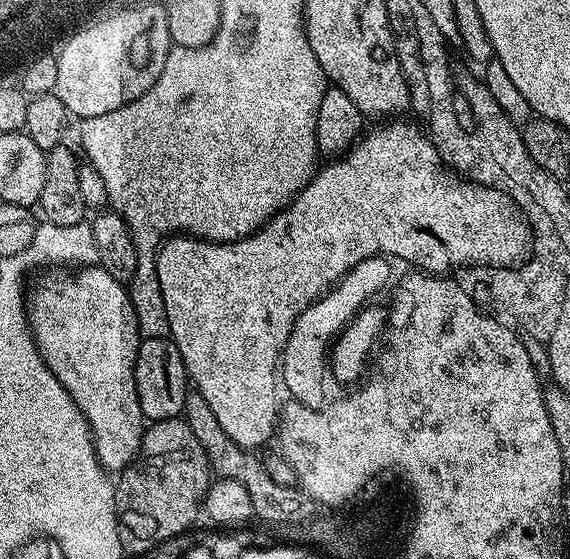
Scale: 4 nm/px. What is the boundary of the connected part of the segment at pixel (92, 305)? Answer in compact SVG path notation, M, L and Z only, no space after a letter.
M98 264L85 266L83 268L73 269L71 272L48 272L45 278L40 278L36 282L36 287L31 287L30 293L26 298L26 306L28 311L28 326L32 329L32 338L36 342L38 352L42 356L42 360L50 368L50 372L54 376L58 376L58 380L62 384L62 388L66 388L68 395L74 400L76 407L86 416L88 421L87 429L90 431L92 444L96 449L96 460L104 466L105 471L119 472L125 470L136 458L136 454L140 450L142 444L142 436L146 429L146 419L140 401L138 400L138 392L136 391L136 357L138 356L138 348L142 341L140 337L140 329L138 328L138 320L134 316L134 308L132 300L128 297L125 283L114 280L114 276L110 276L110 272L106 272Z

